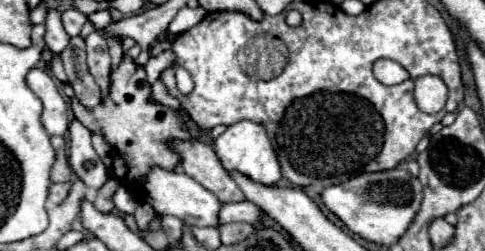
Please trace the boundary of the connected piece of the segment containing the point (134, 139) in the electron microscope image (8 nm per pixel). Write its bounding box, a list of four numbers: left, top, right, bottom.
[72,58,188,186]

